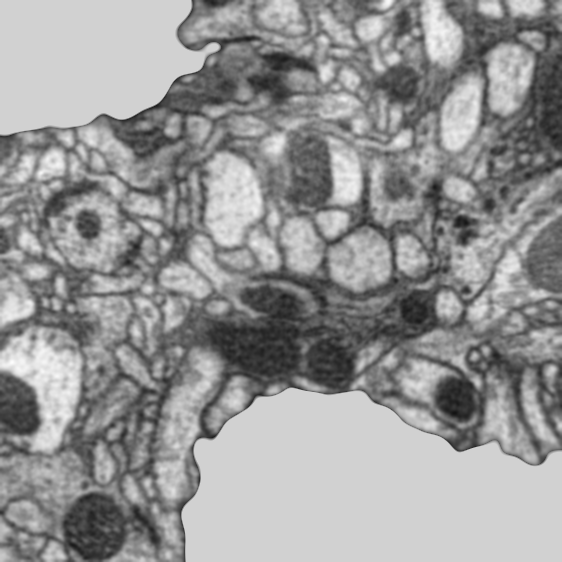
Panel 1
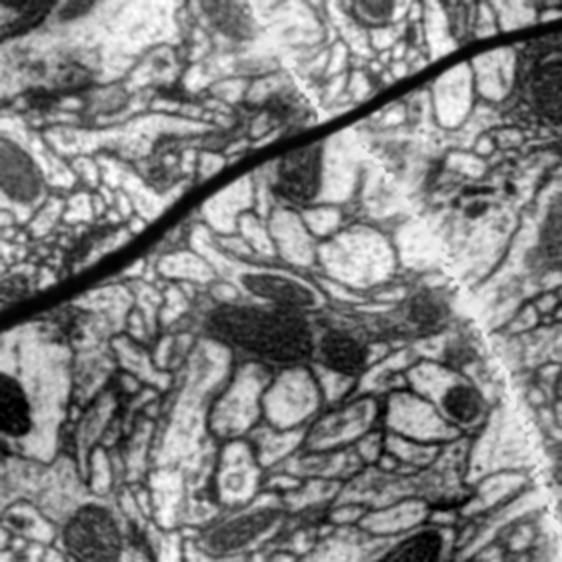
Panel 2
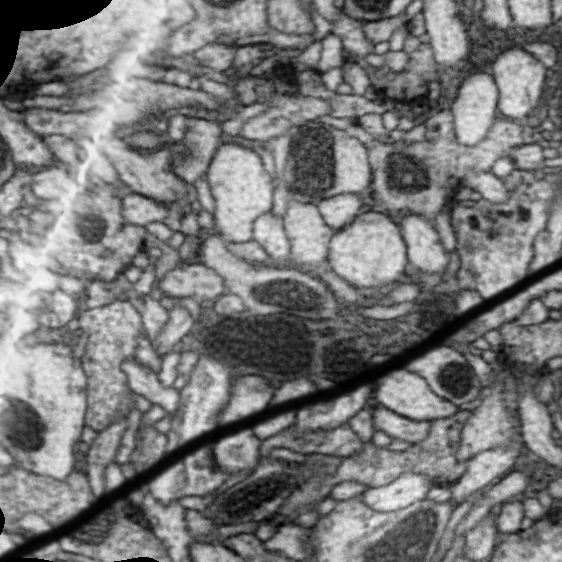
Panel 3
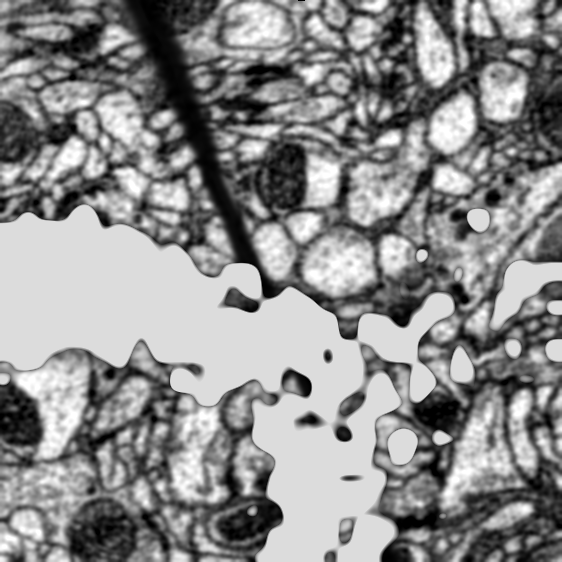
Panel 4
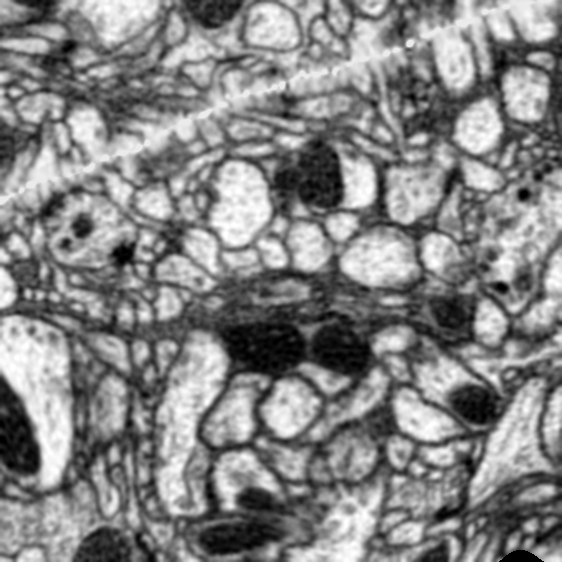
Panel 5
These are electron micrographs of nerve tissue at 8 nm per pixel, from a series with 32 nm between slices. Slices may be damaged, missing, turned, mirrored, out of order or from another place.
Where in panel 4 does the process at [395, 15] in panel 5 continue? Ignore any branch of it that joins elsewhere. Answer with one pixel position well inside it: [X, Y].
[363, 32]

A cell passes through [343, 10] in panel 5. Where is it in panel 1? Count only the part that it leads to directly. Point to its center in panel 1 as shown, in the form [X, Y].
[342, 8]

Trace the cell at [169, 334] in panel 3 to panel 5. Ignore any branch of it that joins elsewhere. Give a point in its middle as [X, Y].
[170, 304]

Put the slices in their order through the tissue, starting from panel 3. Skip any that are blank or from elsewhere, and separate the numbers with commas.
3, 2, 1, 4, 5

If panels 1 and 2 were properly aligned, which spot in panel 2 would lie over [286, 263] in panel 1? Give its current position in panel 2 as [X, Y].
[280, 255]

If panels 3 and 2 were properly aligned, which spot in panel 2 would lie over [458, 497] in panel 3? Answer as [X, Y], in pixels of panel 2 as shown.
[466, 518]

